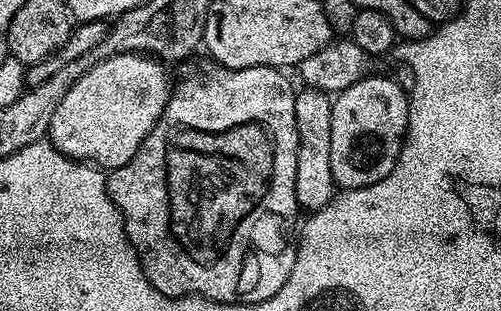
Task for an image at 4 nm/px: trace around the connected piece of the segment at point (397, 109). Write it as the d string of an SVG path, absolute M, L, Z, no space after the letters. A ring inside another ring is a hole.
M376 73L353 83L346 91L336 92L331 113L331 173L338 188L366 187L391 173L401 152L405 126L409 123L407 92L396 78L384 79Z

